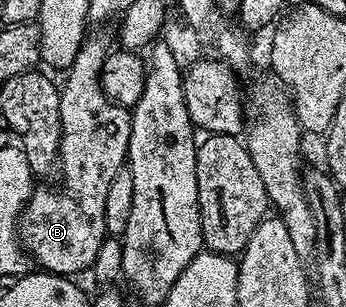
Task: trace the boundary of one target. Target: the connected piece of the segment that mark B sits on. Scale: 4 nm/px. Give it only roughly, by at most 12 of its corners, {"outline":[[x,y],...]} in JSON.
{"outline":[[90,35],[61,93],[61,189],[34,187],[19,239],[58,276],[92,269],[131,116]]}

